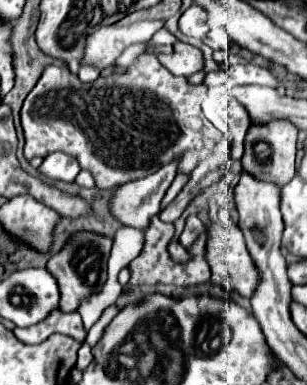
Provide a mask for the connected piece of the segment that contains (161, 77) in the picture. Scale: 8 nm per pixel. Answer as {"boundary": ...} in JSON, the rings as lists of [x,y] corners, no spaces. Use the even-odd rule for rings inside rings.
{"boundary":[[[143,53],[139,55],[125,73],[113,73],[109,77],[99,77],[97,81],[81,83],[75,73],[69,71],[67,65],[63,67],[47,67],[35,85],[35,89],[27,95],[23,105],[23,131],[25,131],[25,159],[45,157],[53,151],[61,151],[77,159],[81,169],[89,169],[95,179],[95,187],[99,189],[113,189],[121,183],[131,179],[145,177],[157,171],[167,161],[179,159],[185,151],[197,149],[199,143],[203,145],[203,131],[201,125],[211,125],[203,111],[201,103],[205,97],[205,85],[191,85],[185,77],[171,75],[157,57]]]}

